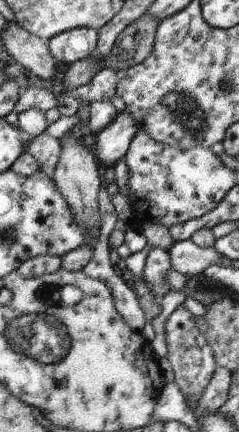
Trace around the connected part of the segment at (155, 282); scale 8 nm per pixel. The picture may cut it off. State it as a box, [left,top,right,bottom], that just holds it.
[143,248,171,301]

